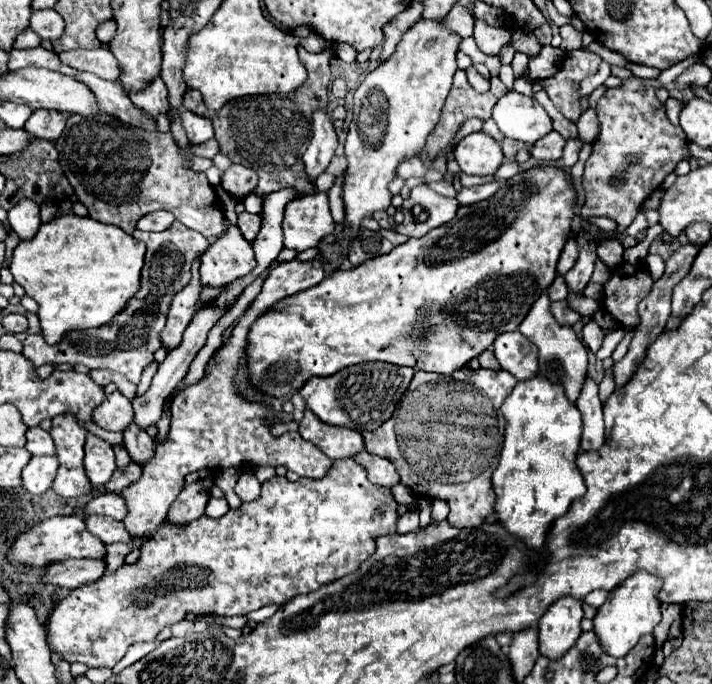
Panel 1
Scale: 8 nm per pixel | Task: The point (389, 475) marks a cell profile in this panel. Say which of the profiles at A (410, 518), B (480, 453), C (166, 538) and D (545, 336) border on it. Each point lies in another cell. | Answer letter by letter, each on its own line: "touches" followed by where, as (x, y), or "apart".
A: apart
B: touches (386, 459)
C: touches (367, 475)
D: apart

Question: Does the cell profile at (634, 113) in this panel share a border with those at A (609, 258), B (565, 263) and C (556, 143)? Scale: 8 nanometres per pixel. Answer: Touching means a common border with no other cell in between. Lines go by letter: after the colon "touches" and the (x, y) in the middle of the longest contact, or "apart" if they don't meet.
A: touches (598, 246)
B: touches (577, 255)
C: apart

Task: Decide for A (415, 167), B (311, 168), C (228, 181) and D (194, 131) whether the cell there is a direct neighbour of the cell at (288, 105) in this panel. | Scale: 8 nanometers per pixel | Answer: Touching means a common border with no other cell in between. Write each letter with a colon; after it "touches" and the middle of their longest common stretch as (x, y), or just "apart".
A: apart
B: touches (308, 145)
C: touches (251, 168)
D: touches (203, 116)

